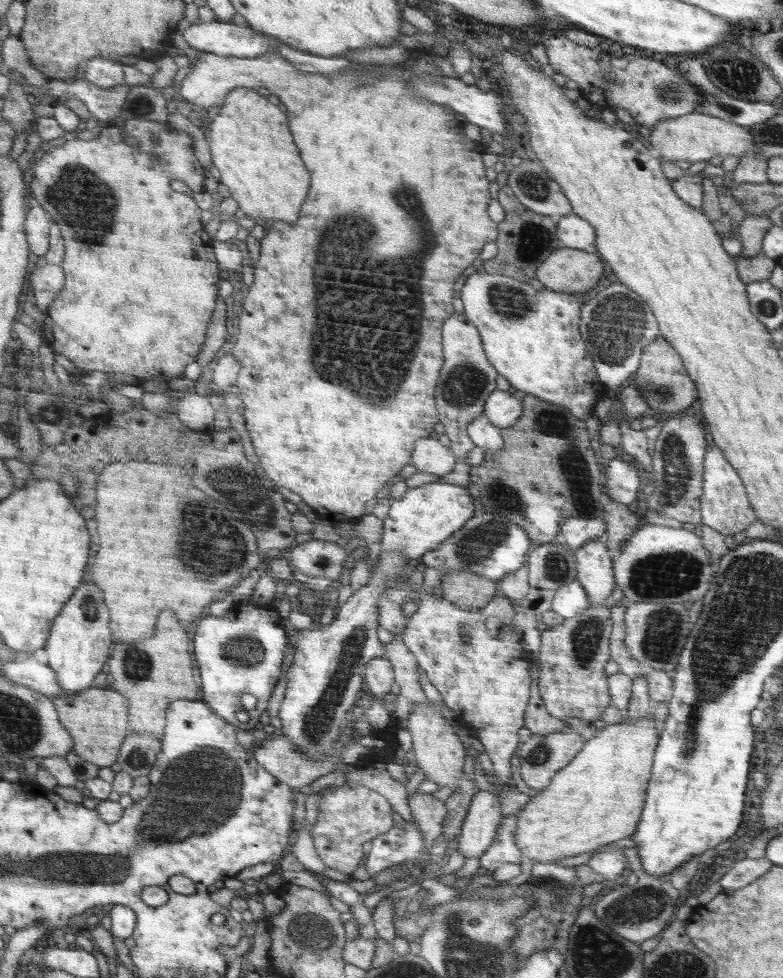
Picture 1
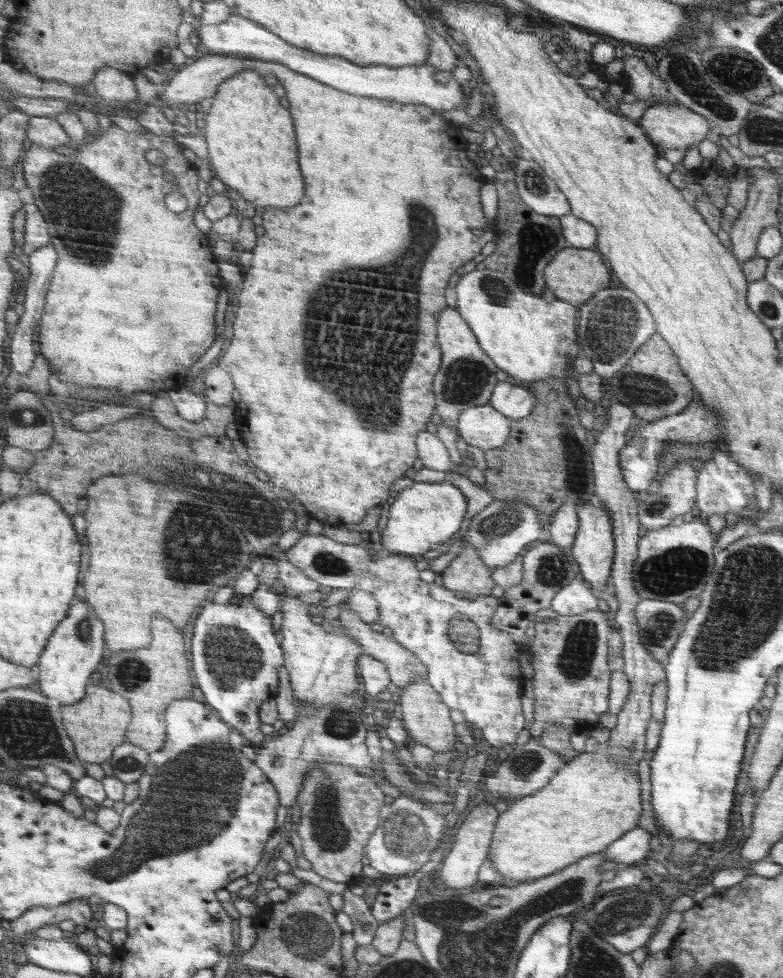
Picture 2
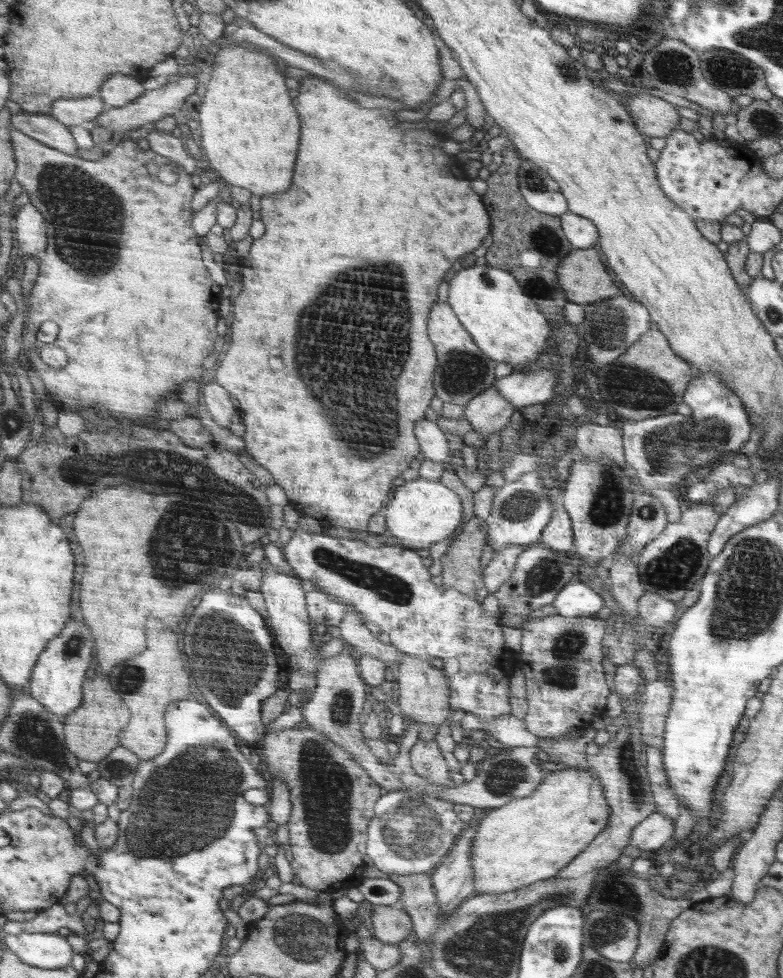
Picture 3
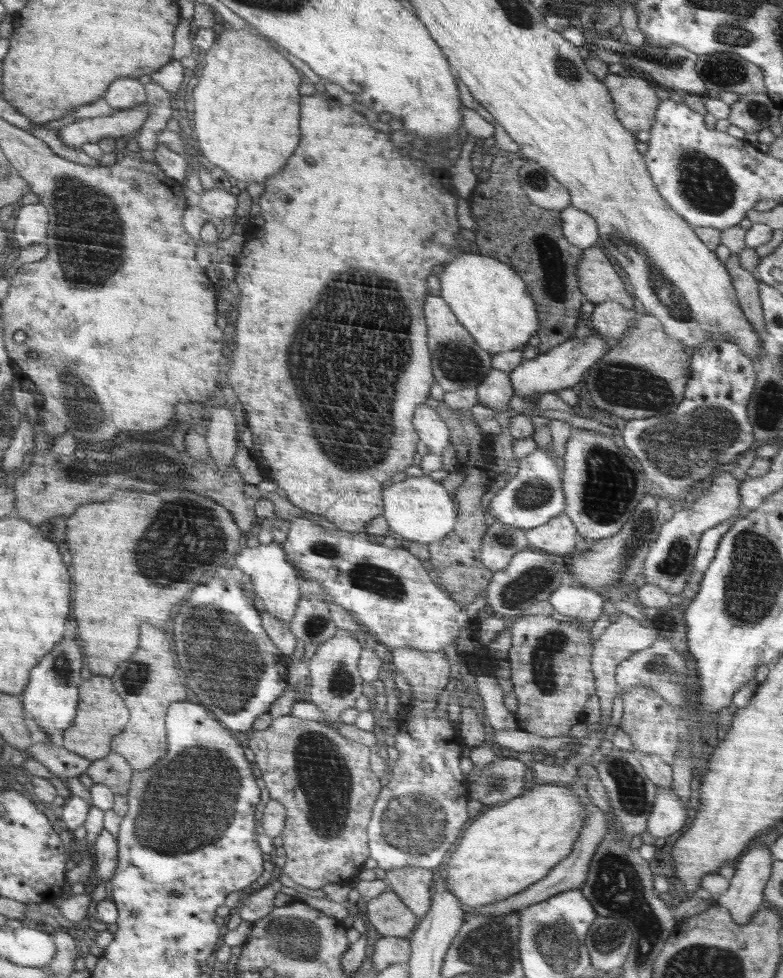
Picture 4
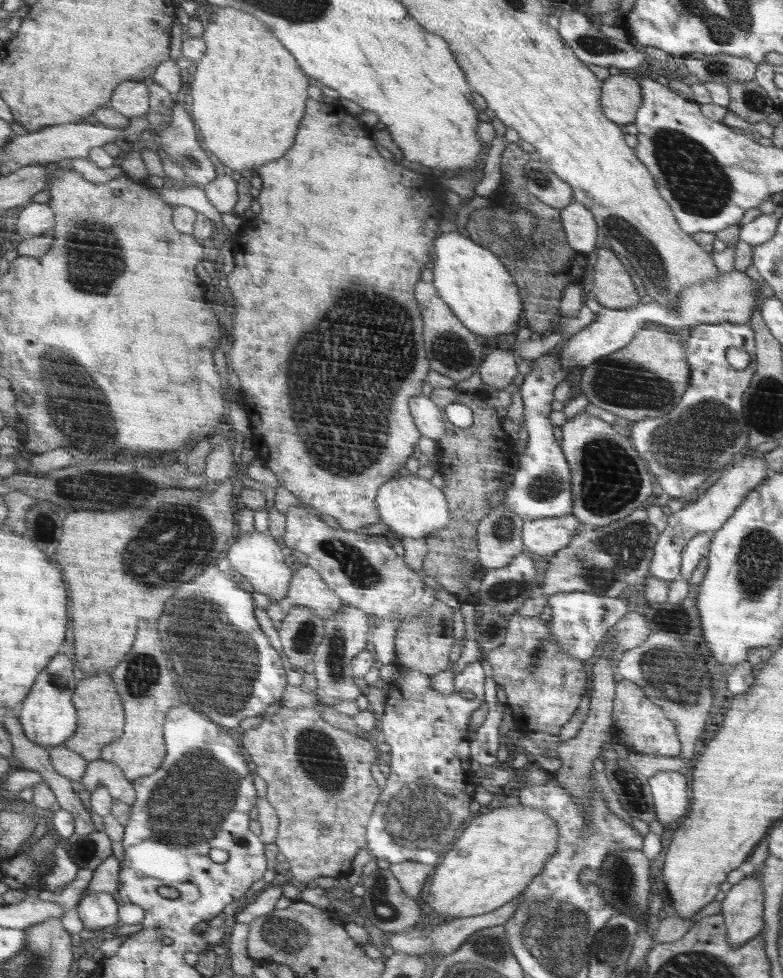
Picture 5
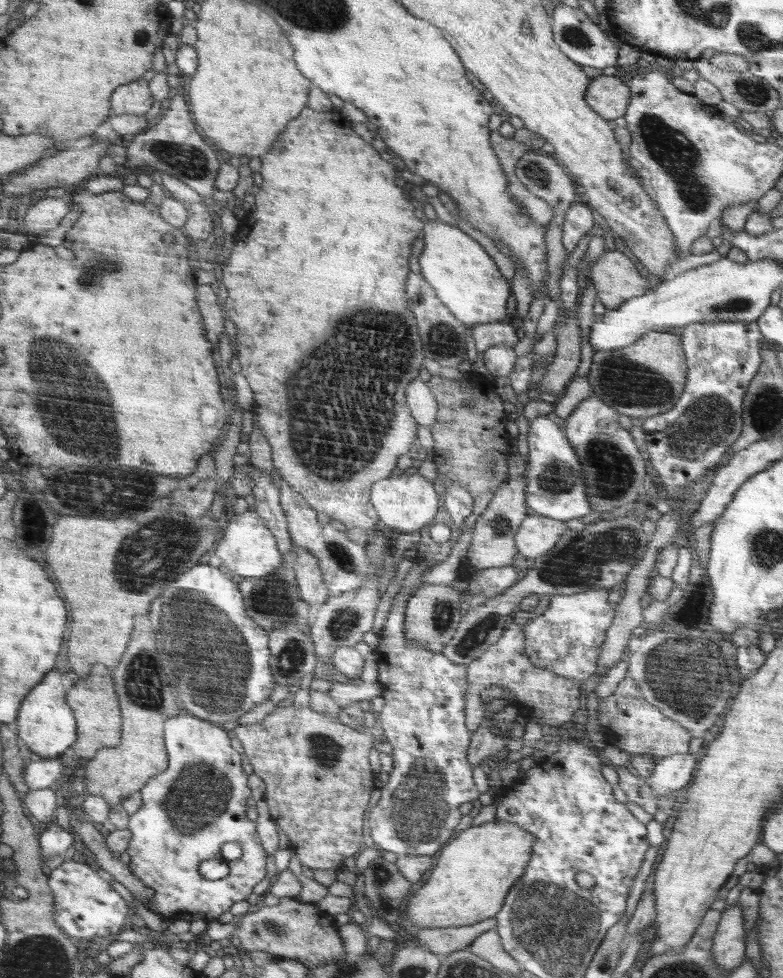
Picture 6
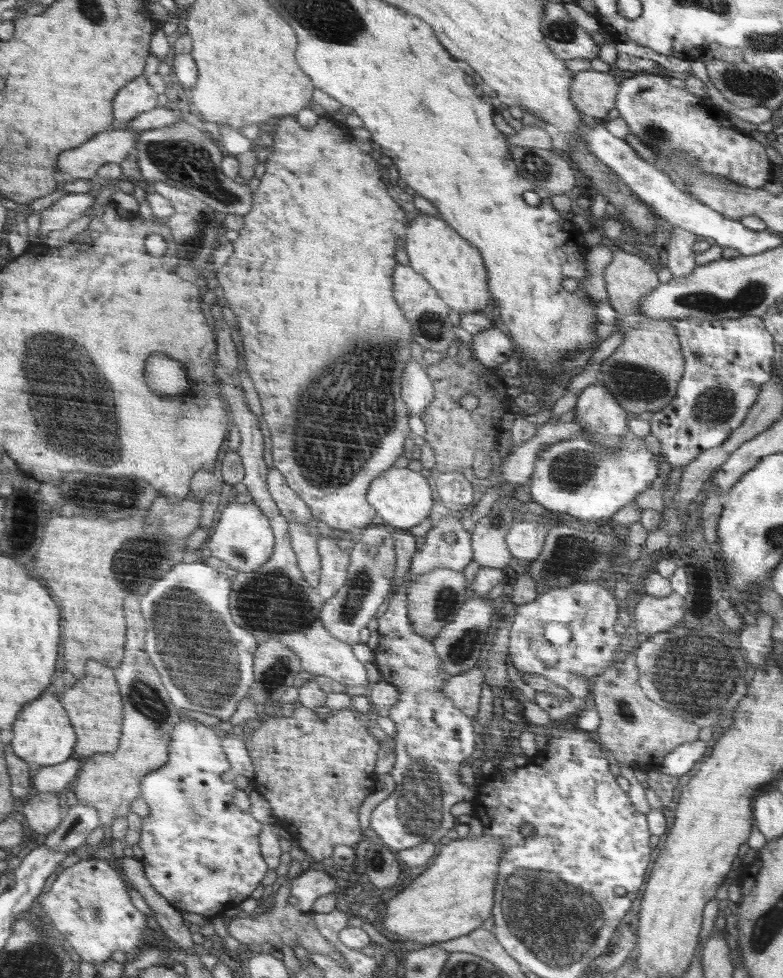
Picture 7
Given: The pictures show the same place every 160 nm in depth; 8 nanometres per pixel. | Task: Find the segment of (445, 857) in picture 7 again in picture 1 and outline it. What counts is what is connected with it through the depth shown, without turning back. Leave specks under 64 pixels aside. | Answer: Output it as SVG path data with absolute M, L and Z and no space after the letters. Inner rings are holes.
M654 717L627 721L617 725L606 725L597 729L595 736L586 741L582 752L552 777L546 789L531 797L517 812L514 842L522 852L524 860L554 863L555 860L592 853L612 842L628 838L638 828L643 809L646 808L647 788L653 772L655 750L658 748L660 731Z

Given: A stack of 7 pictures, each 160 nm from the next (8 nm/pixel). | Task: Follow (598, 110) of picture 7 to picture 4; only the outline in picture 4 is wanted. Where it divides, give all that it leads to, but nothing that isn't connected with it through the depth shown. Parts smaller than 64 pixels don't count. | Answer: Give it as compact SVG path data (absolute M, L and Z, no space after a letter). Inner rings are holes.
M604 73L603 75L604 84L612 94L612 98L615 98L616 118L623 123L623 127L636 132L650 130L655 125L656 110L659 109L660 105L660 99L655 94L655 85L645 79L636 78L636 76L622 78L622 76L611 73Z

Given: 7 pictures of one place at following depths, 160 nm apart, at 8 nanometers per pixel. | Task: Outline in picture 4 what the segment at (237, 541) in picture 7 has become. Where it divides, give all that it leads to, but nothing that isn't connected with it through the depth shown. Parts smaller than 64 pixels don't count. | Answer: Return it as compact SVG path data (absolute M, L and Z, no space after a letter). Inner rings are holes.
M273 541L268 545L260 544L254 548L245 547L240 554L233 559L234 566L241 570L249 579L254 593L260 602L260 607L272 614L286 625L290 626L295 617L296 609L300 602L299 578L296 578L294 568L288 564L281 543Z

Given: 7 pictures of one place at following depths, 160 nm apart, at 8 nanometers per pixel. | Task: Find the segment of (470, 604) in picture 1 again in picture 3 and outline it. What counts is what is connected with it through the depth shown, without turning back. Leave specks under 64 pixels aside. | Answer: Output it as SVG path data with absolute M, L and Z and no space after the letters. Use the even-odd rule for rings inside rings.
M473 516L460 533L457 539L454 539L451 545L447 548L446 553L441 557L442 578L443 585L446 588L454 588L460 590L461 594L468 594L468 597L476 598L477 602L483 602L490 594L484 588L484 570L480 566L480 559L482 558L482 550L487 544L487 522L484 519Z

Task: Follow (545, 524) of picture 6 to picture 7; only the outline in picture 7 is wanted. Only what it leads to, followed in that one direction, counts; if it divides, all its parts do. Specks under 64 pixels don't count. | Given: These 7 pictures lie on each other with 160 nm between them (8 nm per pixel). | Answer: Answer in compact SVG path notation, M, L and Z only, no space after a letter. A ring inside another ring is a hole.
M517 520L508 531L505 541L512 557L533 561L542 553L548 528L536 521Z

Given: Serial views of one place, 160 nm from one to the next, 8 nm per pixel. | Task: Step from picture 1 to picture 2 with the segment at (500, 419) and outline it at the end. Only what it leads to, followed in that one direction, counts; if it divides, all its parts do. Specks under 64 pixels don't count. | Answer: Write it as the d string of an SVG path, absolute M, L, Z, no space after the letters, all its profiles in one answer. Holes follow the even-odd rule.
M511 379L495 386L489 403L511 420L528 416L537 404L535 394L528 391L527 384L523 388Z

